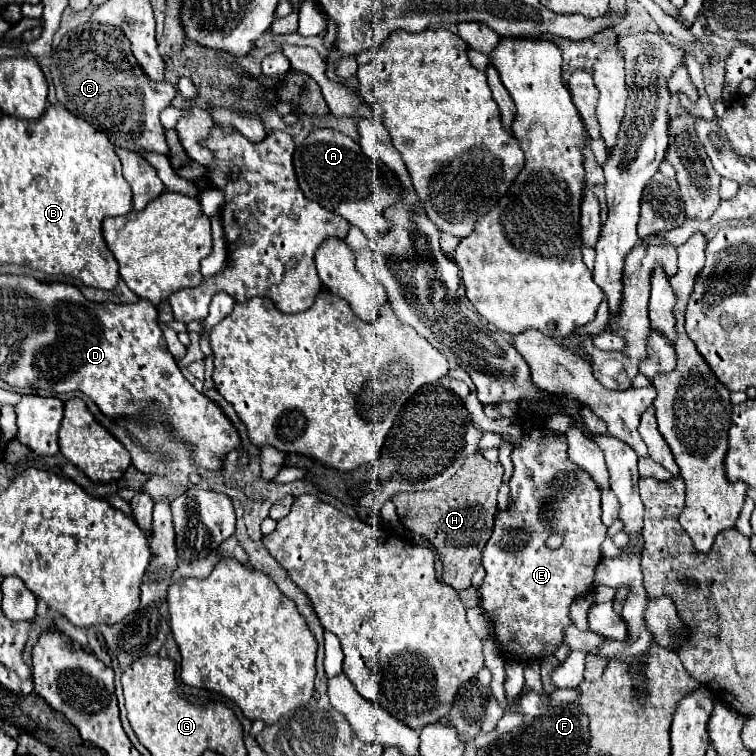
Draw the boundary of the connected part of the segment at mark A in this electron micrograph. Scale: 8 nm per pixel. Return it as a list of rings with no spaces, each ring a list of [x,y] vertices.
[[[315,130],[293,154],[293,166],[297,172],[299,188],[309,200],[319,202],[323,208],[337,212],[349,224],[361,228],[371,240],[391,230],[385,218],[385,210],[401,202],[403,186],[397,174],[383,162],[365,156],[359,142],[337,130]]]

